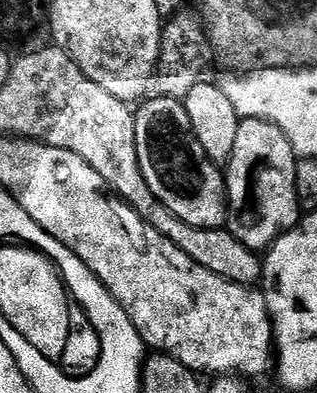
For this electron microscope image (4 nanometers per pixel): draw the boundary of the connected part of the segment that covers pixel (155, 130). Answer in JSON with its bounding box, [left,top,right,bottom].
[134,95,228,229]

